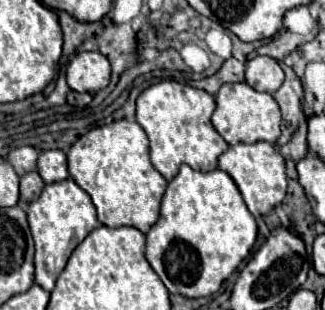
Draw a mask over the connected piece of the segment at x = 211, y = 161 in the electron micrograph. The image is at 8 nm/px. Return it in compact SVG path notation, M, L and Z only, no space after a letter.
M174 80L154 84L138 96L136 120L148 134L150 160L166 180L172 180L178 174L182 162L198 172L210 172L218 168L218 156L228 150L228 144L210 122L214 108L214 96Z

